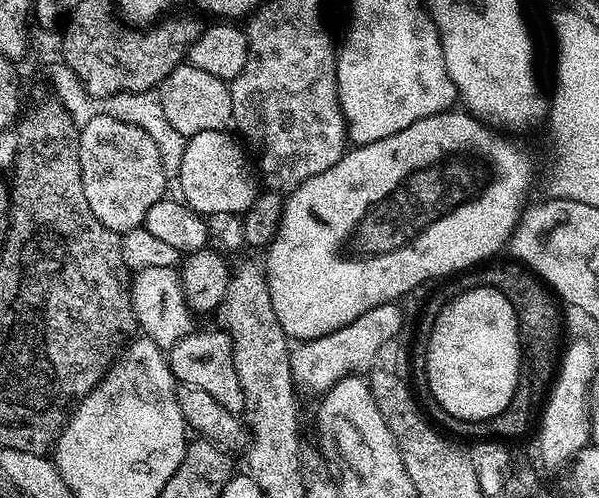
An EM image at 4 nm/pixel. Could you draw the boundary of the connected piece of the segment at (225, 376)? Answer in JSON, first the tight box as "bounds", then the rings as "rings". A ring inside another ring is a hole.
{"bounds":[168,331,245,415],"rings":[[[194,331],[179,339],[179,343],[175,343],[172,349],[168,350],[169,366],[180,384],[207,391],[207,395],[215,398],[215,403],[223,403],[227,411],[241,415],[245,412],[245,396],[233,362],[233,340],[224,331],[216,332]]]}

